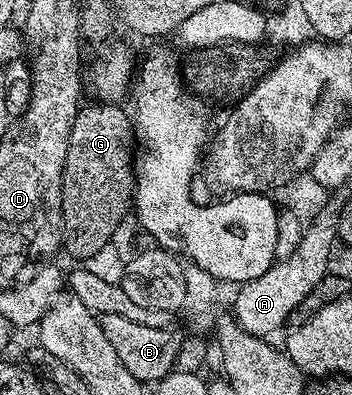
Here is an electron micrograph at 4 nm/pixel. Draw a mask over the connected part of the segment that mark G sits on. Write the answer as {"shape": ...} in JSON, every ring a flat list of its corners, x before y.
{"shape":[[116,102,85,103,74,118,70,146,66,154,65,173,76,175,76,197,64,197,63,251,86,262,90,254,102,250,120,228,124,215,134,204,134,124]]}

